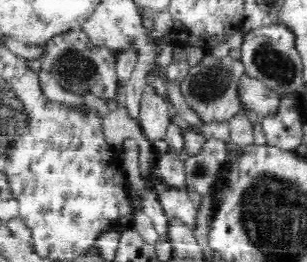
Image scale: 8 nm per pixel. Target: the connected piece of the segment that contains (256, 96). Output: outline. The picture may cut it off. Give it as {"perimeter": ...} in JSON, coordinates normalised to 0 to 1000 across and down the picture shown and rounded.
{"perimeter":[[[801,282],[775,305],[772,347],[785,405],[857,447],[909,412],[909,378],[919,370],[866,317]]]}

